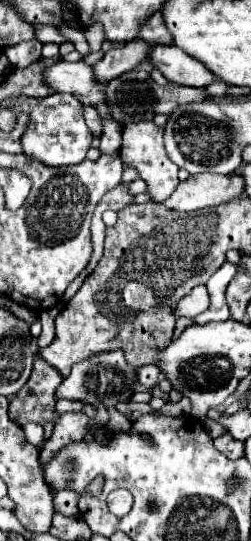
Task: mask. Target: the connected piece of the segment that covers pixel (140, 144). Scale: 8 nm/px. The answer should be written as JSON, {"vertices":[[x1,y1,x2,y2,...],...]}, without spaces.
{"vertices":[[142,121,138,125,126,125,124,127,124,135,122,135,122,149,120,149,120,157,124,163,134,165,140,173,140,177,146,181,148,185,148,193,152,195,152,199,156,203,164,201,166,197,172,195,172,191,178,185,178,165,174,165,166,151,164,151,164,139,162,139,164,129,156,127,152,121]]}

